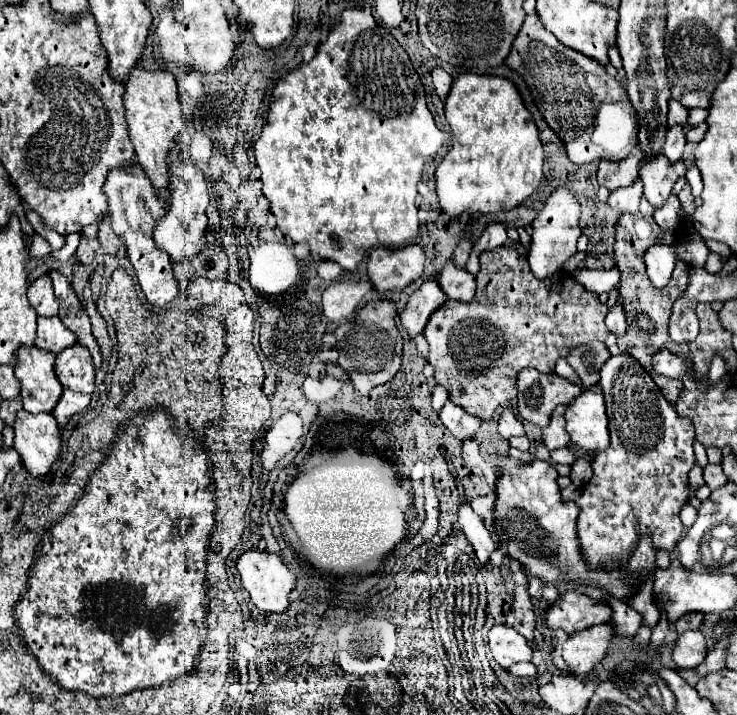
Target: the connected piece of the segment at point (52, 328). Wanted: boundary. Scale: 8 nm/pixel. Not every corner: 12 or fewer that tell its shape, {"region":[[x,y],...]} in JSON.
{"region":[[59,317],[37,319],[35,345],[61,353],[77,343]]}

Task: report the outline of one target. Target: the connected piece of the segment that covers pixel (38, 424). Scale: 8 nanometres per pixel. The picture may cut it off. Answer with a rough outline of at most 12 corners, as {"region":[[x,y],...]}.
{"region":[[19,411],[13,449],[43,479],[61,451],[53,417]]}

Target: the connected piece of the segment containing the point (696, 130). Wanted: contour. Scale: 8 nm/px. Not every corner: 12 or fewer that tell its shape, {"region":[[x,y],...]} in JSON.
{"region":[[702,122],[686,134],[687,142],[699,143],[708,125]]}

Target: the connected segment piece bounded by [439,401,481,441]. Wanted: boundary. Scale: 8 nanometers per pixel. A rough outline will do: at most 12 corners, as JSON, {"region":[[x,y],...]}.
{"region":[[445,403],[439,419],[459,441],[473,439],[481,421]]}

